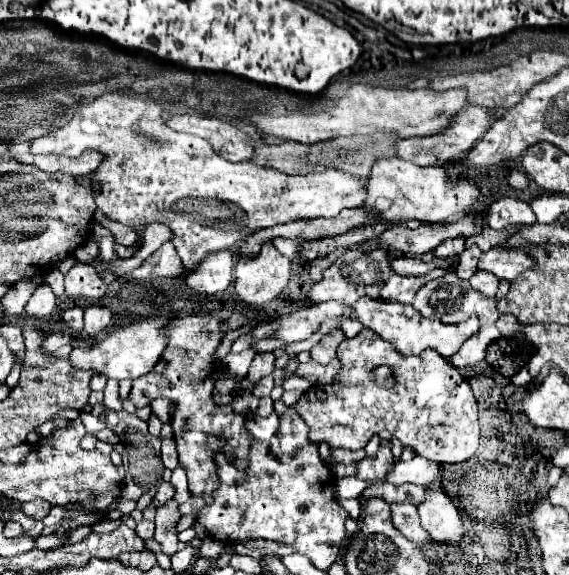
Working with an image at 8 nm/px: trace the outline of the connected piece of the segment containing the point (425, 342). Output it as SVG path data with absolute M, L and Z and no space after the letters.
M362 297L354 305L354 315L364 325L364 329L374 331L386 343L392 343L392 347L400 355L406 355L406 357L420 355L424 349L434 349L442 357L450 357L452 353L456 353L462 347L462 343L468 337L472 337L480 329L476 315L460 325L444 325L438 319L422 317L412 305L404 305L404 303L396 303L396 301L378 301L378 299L370 299L370 297Z

